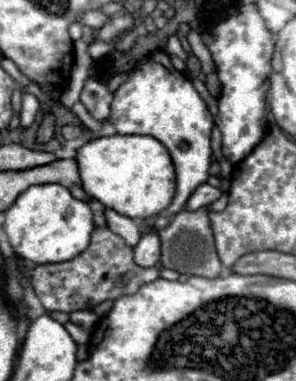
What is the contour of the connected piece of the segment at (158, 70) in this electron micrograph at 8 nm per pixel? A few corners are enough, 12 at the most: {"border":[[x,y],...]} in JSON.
{"border":[[164,50],[116,90],[110,124],[176,168],[170,216],[208,180],[214,118]]}

